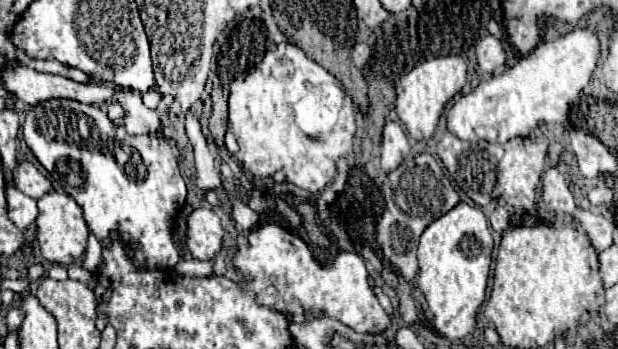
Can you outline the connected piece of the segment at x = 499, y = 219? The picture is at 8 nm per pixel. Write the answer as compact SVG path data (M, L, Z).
M496 207L494 213L490 215L490 225L492 225L492 229L494 229L496 233L506 231L506 229L508 229L508 213L506 213L506 209Z

